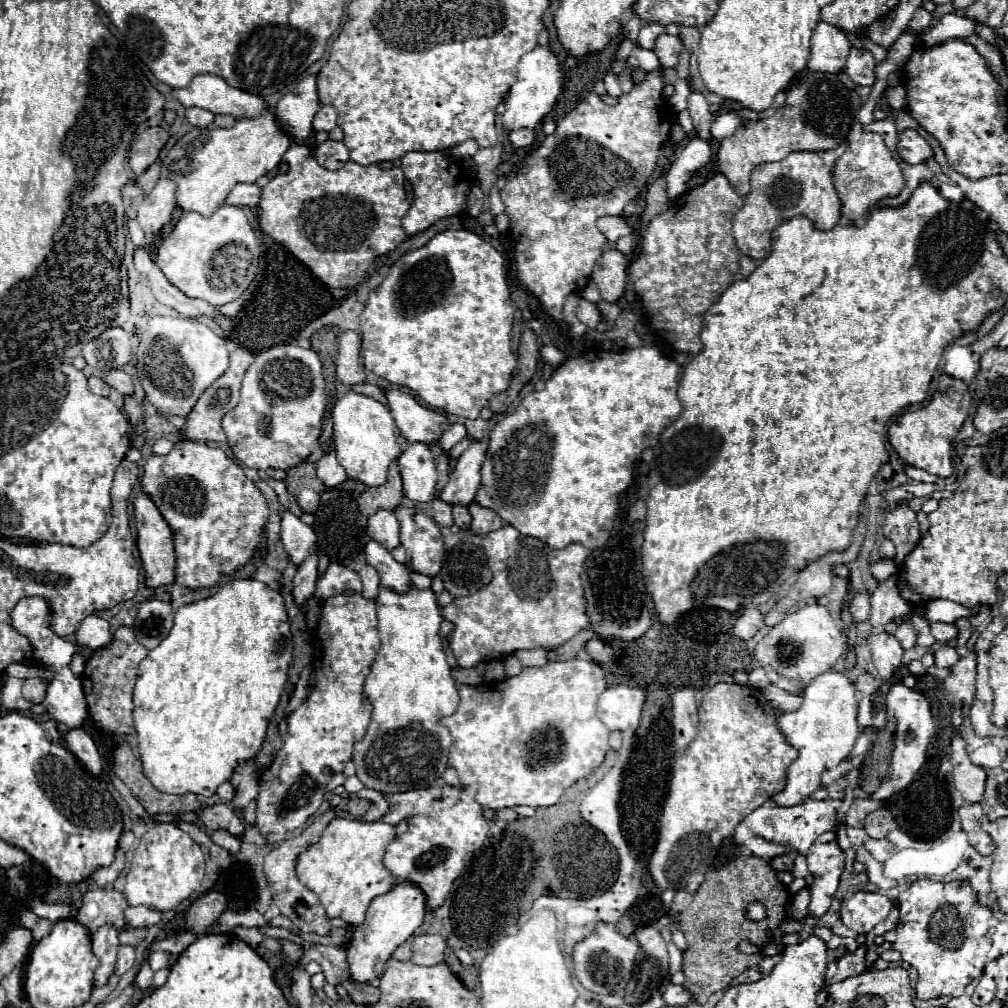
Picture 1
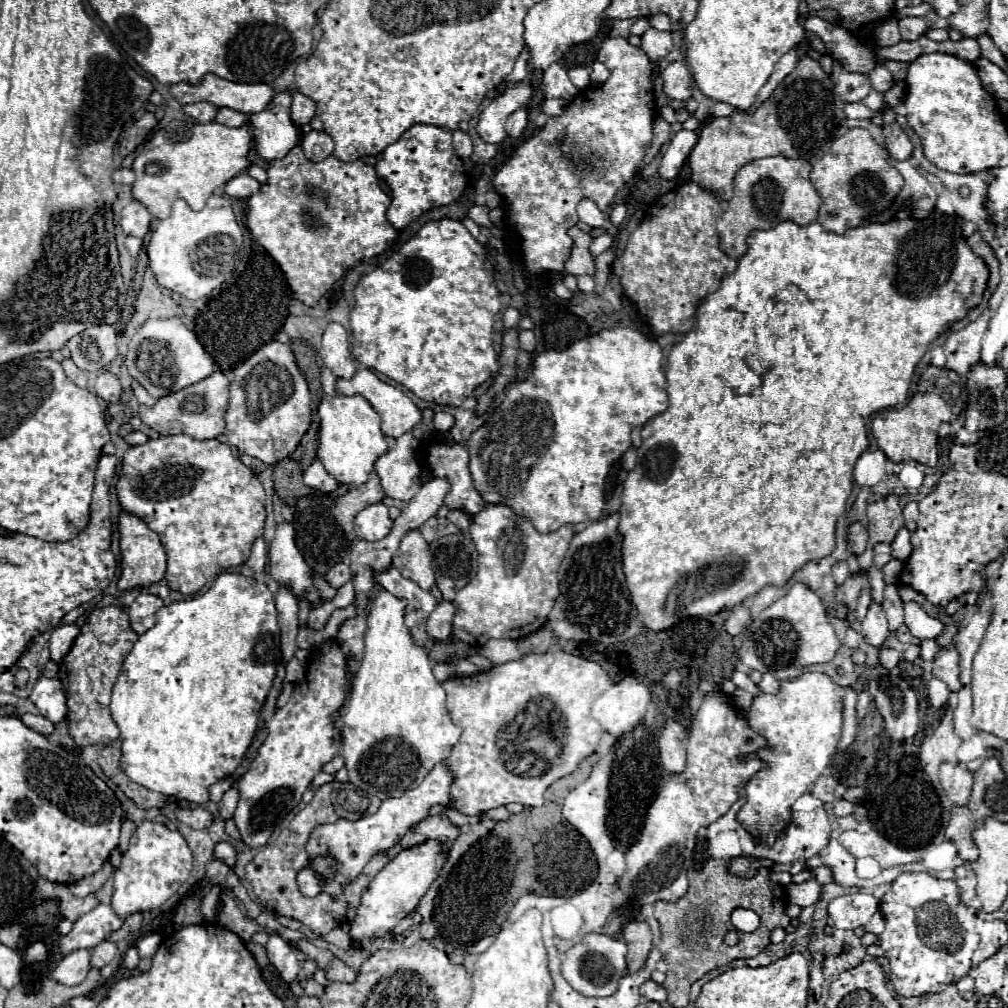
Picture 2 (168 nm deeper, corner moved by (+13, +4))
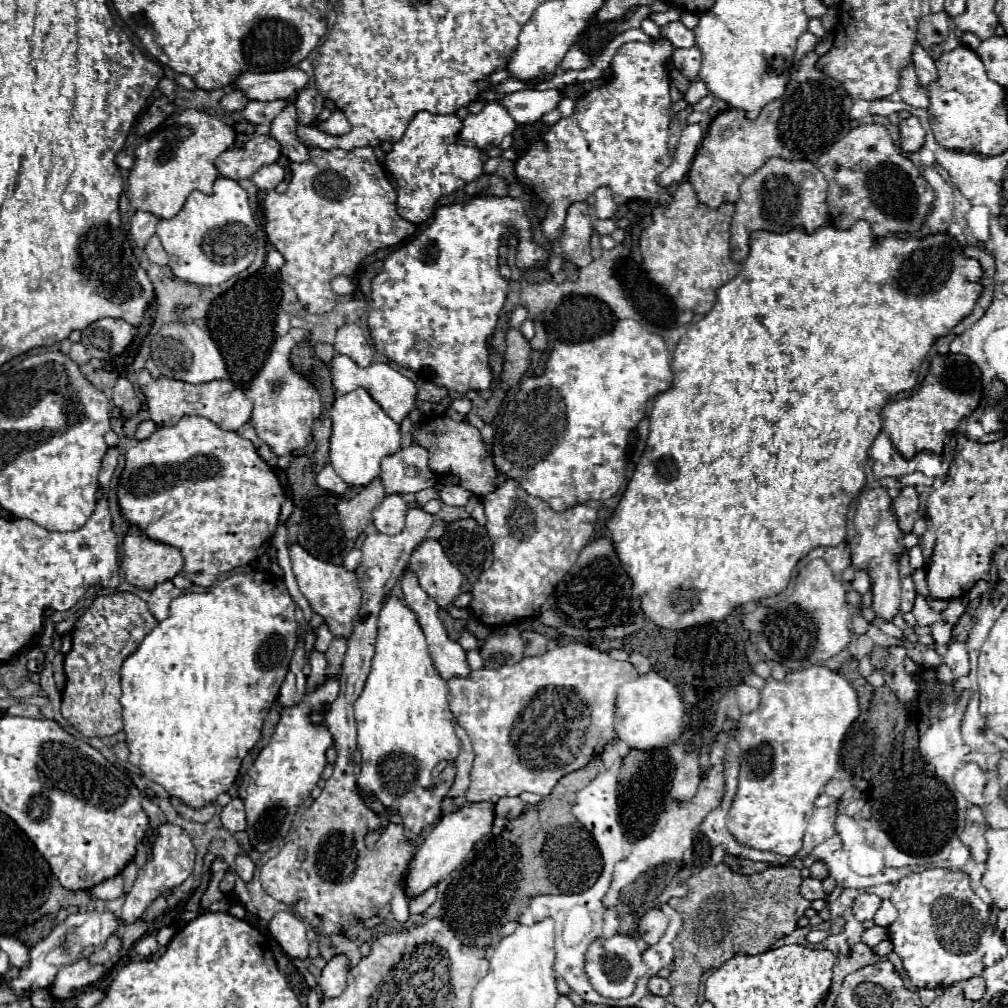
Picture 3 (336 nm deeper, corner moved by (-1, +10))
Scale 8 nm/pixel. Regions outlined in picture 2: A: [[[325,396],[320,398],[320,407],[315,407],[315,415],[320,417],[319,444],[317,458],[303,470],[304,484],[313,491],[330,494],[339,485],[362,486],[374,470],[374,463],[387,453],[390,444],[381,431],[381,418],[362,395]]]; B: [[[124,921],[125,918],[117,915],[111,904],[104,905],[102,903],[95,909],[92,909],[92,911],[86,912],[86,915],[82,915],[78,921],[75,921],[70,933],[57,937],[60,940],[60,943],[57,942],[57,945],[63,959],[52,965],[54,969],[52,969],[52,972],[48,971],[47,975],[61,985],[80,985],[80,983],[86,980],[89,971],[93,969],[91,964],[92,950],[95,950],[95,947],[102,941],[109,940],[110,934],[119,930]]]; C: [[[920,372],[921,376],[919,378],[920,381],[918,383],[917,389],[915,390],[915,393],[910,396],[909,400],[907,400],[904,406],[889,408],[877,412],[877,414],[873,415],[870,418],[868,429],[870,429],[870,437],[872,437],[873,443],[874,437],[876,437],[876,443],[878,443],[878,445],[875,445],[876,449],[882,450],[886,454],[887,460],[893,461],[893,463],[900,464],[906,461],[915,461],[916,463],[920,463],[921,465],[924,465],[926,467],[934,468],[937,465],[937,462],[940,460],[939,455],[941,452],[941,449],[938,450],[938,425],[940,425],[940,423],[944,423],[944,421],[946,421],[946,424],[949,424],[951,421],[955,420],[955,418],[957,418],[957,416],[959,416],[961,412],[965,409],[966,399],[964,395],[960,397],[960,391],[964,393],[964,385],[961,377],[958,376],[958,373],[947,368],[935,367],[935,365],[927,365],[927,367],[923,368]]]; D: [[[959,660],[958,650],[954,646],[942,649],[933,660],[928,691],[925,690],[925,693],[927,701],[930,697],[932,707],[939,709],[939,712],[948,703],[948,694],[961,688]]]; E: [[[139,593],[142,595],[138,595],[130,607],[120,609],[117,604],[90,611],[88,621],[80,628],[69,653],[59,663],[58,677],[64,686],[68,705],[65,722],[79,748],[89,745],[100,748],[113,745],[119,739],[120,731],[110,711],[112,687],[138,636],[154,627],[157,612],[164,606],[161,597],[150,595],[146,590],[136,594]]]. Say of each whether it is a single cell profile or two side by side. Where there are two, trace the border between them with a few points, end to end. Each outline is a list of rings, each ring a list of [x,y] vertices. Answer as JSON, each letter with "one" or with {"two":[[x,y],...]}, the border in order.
{"A":{"two":[[317,457],[327,470],[338,483]]},"B":{"two":[[91,950],[82,947],[71,950],[63,956]]},"C":"one","D":{"two":[[931,675],[939,678],[951,691]]},"E":{"two":[[125,608],[129,624],[138,635]]}}

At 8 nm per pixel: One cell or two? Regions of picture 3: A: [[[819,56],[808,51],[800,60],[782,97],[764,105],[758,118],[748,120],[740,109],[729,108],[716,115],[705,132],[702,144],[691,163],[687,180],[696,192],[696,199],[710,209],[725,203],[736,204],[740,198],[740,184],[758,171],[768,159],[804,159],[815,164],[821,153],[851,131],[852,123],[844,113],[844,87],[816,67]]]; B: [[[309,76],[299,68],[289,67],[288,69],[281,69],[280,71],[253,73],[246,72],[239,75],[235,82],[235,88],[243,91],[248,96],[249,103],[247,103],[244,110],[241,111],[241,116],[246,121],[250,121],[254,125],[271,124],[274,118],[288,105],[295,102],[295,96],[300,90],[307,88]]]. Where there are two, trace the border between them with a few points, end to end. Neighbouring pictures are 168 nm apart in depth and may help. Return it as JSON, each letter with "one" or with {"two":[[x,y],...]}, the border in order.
{"A":"one","B":{"two":[[294,96],[271,100],[249,100]]}}

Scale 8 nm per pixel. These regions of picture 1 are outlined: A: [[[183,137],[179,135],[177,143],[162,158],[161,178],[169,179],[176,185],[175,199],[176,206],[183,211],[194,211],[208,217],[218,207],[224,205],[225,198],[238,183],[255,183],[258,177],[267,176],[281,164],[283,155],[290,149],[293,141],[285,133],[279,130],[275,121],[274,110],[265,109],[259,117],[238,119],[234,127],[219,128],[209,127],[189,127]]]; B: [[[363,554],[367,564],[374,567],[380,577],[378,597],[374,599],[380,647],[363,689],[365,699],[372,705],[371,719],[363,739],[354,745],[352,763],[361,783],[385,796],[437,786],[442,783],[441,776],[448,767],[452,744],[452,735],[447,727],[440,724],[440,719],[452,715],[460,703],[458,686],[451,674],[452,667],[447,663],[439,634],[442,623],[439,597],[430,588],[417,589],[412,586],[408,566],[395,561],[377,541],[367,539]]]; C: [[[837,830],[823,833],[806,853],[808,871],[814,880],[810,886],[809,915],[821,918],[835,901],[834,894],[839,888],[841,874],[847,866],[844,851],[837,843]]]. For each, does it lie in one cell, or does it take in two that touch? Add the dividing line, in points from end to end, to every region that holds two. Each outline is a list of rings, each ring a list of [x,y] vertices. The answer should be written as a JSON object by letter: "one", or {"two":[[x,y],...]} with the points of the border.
{"A":"one","B":{"two":[[380,586],[386,586],[402,593],[412,586]]},"C":"one"}

